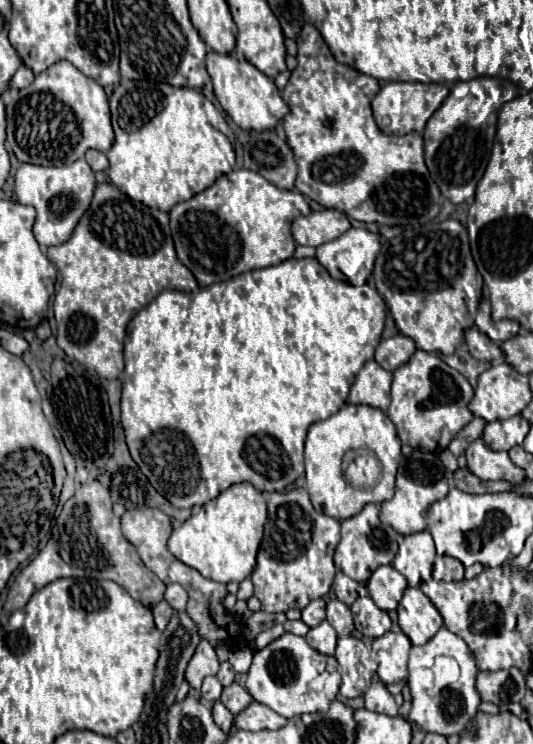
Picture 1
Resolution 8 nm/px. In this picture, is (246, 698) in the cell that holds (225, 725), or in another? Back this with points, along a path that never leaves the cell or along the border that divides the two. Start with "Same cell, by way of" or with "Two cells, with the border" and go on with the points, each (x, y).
Two cells, with the border (220, 700), (235, 716)

